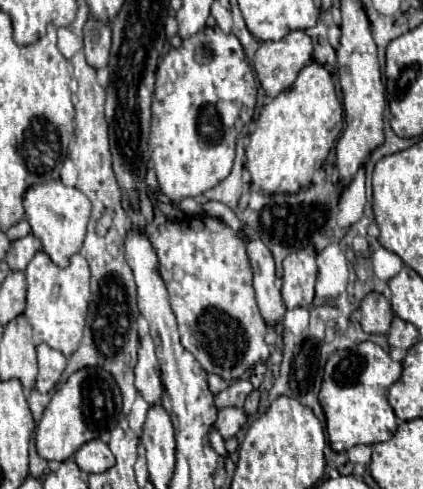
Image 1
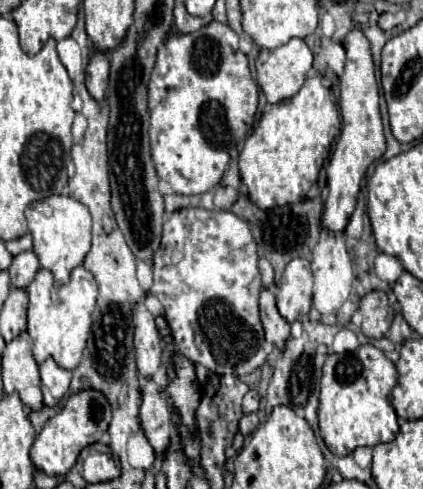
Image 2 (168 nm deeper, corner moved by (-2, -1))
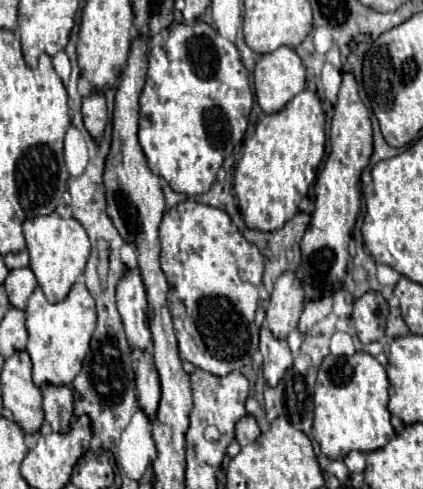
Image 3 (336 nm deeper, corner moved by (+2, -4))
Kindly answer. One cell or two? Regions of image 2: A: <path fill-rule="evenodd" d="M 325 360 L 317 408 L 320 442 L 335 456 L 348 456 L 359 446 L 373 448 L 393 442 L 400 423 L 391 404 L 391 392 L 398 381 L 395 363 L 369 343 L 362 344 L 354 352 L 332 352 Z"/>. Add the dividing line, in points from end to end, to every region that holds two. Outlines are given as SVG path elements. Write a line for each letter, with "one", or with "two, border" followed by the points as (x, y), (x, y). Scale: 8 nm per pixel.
A: one

